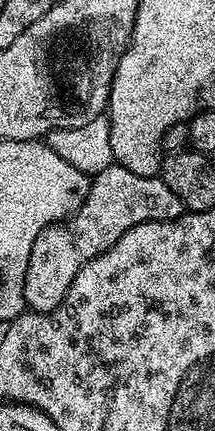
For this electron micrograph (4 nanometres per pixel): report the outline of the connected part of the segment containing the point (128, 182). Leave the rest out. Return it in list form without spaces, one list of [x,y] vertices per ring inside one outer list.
[[[116,162],[113,163],[110,168],[92,177],[87,198],[77,212],[64,222],[49,225],[35,238],[35,246],[31,246],[31,254],[27,262],[26,305],[35,312],[55,310],[63,302],[67,290],[71,290],[71,282],[75,282],[75,274],[79,274],[79,270],[83,270],[83,266],[87,266],[91,258],[115,246],[115,242],[119,242],[119,238],[123,238],[127,230],[148,220],[174,220],[181,215],[182,211],[183,205],[179,194],[175,194],[171,186],[167,186],[167,182],[161,180],[160,175],[140,176],[138,172],[132,172]]]

